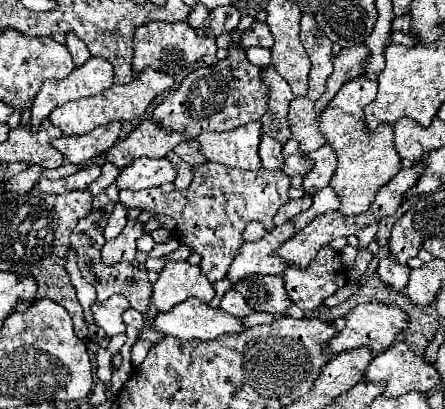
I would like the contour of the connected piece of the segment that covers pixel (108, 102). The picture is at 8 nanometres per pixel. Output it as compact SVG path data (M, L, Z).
M144 69L140 73L140 77L136 77L128 85L112 85L110 89L102 91L96 97L70 101L62 107L56 107L50 113L50 121L54 127L60 127L64 135L84 135L98 125L108 125L110 121L134 121L134 119L140 119L142 113L148 109L150 101L154 97L158 97L160 93L168 91L172 87L172 83L174 83L174 79L168 77L166 73L158 73L154 69Z

